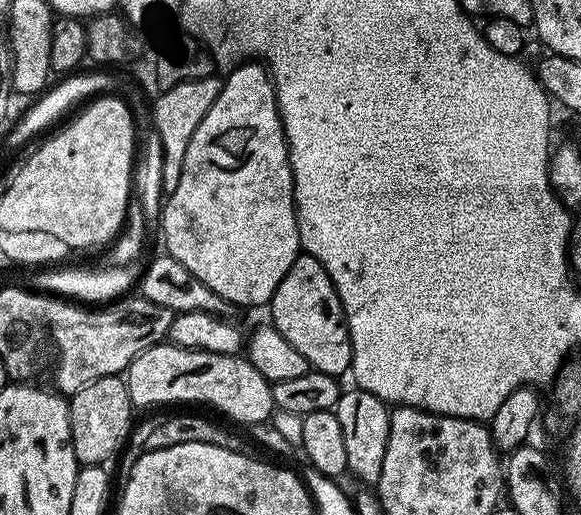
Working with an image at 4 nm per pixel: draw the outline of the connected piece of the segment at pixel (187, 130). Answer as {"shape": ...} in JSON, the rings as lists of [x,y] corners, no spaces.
{"shape":[[[220,76],[191,79],[179,83],[175,87],[156,94],[157,102],[153,105],[153,125],[157,128],[156,144],[161,147],[161,188],[166,194],[173,193],[179,187],[179,175],[183,175],[183,159],[187,155],[187,143],[191,143],[191,135],[195,135],[195,127],[203,123],[203,115],[211,111],[211,103],[219,99],[223,81]]]}

